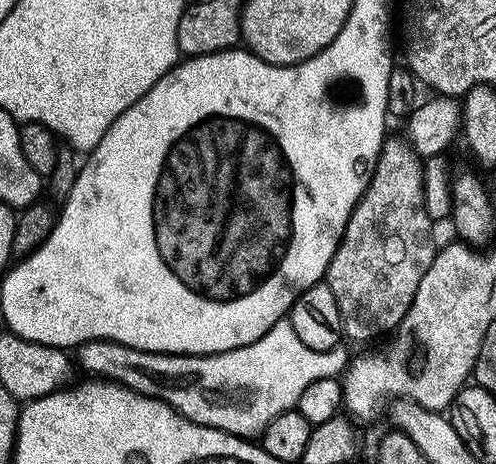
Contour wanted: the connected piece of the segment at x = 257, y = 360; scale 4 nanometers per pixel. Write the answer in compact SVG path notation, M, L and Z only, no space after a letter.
M283 318L272 326L272 330L268 330L268 334L256 338L256 342L227 352L213 352L211 356L173 356L167 352L136 350L111 340L89 340L78 345L76 364L81 371L83 368L86 372L94 372L90 374L95 377L122 384L125 388L150 396L154 400L163 400L192 422L224 430L234 436L254 438L262 433L268 422L272 422L272 418L276 418L276 414L291 411L297 405L300 394L304 394L304 389L312 386L312 382L338 376L347 367L348 355L346 356L343 348L337 346L317 352L304 346L289 319Z

